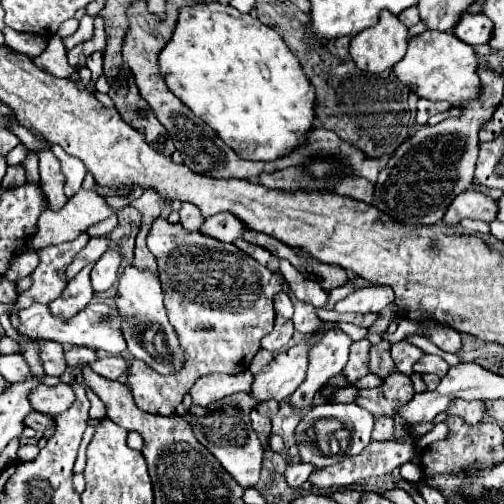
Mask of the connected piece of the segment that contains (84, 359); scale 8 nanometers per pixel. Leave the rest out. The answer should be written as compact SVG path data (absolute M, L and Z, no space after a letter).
M71 347L69 351L65 351L65 363L67 363L67 367L89 365L95 359L97 359L97 353L93 349L89 349L89 347Z

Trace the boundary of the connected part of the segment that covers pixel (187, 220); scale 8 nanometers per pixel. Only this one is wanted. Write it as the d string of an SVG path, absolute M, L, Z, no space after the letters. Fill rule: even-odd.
M183 203L183 207L179 209L179 223L183 225L183 229L187 229L187 231L197 231L203 221L205 221L205 219L203 219L203 215L199 213L199 209L195 209L195 205Z

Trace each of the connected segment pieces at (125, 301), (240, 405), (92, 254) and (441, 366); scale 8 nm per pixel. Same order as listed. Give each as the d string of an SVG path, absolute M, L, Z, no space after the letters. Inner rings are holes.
M127 265L119 275L119 287L115 295L115 305L121 317L121 333L127 343L127 351L145 361L157 373L171 373L183 365L183 351L179 349L179 339L167 319L163 307L163 291L157 273L149 269L137 269L135 265Z
M235 393L229 395L221 401L211 403L209 407L201 405L191 405L189 415L191 415L191 429L197 437L199 443L203 443L215 457L217 461L239 481L243 487L253 487L259 481L261 465L263 465L263 449L259 445L259 439L251 427L251 411L255 409L255 399L251 399L247 393Z
M93 237L93 239L89 239L89 245L81 251L81 253L77 253L75 255L75 259L71 261L71 265L67 267L67 281L71 281L75 275L77 275L77 271L81 271L87 263L95 263L105 251L107 251L107 237Z
M423 355L417 363L415 363L415 373L435 373L439 377L445 377L449 371L449 365L443 361L443 357L439 355Z

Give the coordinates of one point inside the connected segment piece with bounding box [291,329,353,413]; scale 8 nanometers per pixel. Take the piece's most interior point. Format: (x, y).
(328, 356)

